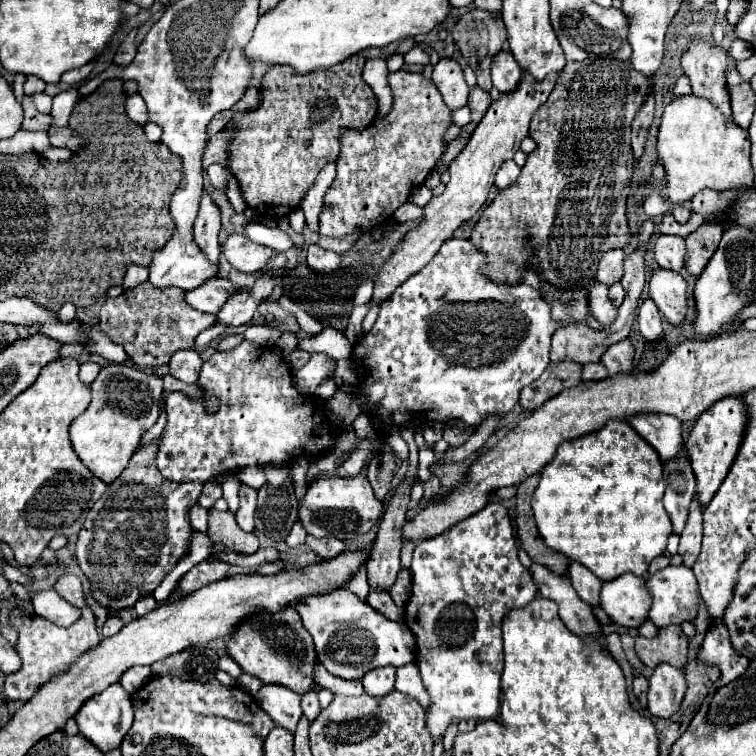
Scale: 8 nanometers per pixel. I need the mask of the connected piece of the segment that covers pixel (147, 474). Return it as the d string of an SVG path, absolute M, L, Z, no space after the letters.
M158 440L138 450L130 458L126 470L108 486L104 498L100 498L92 506L84 522L84 528L78 532L78 542L76 542L78 564L92 582L92 588L94 588L92 596L108 610L118 612L122 608L134 606L136 598L150 594L160 584L164 574L172 570L172 566L180 560L180 556L188 548L188 538L192 532L188 510L198 502L202 482L170 482L162 478L154 464L156 444Z

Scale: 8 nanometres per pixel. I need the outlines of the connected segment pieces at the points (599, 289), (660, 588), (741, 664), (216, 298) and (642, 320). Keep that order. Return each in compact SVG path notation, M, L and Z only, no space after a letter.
M594 284L590 288L590 310L592 316L602 324L602 326L610 326L616 318L618 318L618 306L612 306L610 298L608 298L608 288L604 284Z
M666 566L646 578L652 604L648 620L658 628L694 620L698 610L698 582L686 566Z
M712 624L706 632L706 638L702 642L699 650L699 658L707 665L718 666L722 670L720 680L712 686L710 696L714 694L714 690L718 690L720 686L725 686L730 682L740 678L746 672L746 664L750 664L750 660L742 654L738 654L732 646L730 646L730 638L728 638L728 630L724 624Z
M210 278L198 290L188 290L186 302L194 310L216 314L230 294L234 294L234 286L228 278Z
M644 300L640 304L640 310L638 310L638 328L640 328L640 334L650 340L650 342L656 342L658 338L664 336L664 328L662 328L662 320L660 320L660 312L656 308L654 302L650 300Z

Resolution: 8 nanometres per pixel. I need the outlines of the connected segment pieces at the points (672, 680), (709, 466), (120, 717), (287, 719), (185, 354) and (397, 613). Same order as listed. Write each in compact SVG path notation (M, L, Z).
M660 664L652 670L650 688L648 688L648 710L652 716L668 718L672 716L682 702L686 692L686 680L680 668L670 664Z
M734 396L716 402L710 410L706 410L704 414L698 416L698 420L686 440L686 448L688 448L690 464L692 464L692 470L696 476L696 500L702 506L708 506L708 502L716 494L720 482L726 478L726 474L736 458L736 450L742 442L744 426L746 426L744 404L740 402L740 398L734 398Z
M116 682L112 686L108 686L102 694L92 696L88 702L84 702L84 706L78 710L78 714L74 716L80 728L80 734L86 736L98 750L108 752L112 748L118 748L120 740L124 738L124 734L128 732L128 728L132 726L132 698L130 694L124 692L124 688Z
M262 684L262 688L256 692L256 700L262 706L262 710L274 720L276 726L284 726L286 730L294 732L296 722L302 716L300 694L284 690L284 686Z
M178 350L172 356L168 370L176 380L186 382L186 384L194 384L198 380L200 366L202 366L202 360L196 350Z
M370 588L370 594L368 594L368 600L366 600L374 610L378 610L380 614L384 614L386 618L392 618L396 622L402 622L404 620L404 610L398 608L390 594L380 594L380 590L372 590Z

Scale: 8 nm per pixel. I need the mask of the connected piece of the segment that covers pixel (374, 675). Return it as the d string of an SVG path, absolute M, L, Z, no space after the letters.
M392 666L370 670L362 678L364 692L374 698L382 698L384 694L390 694L394 690L394 682L396 682L396 668L392 668Z

